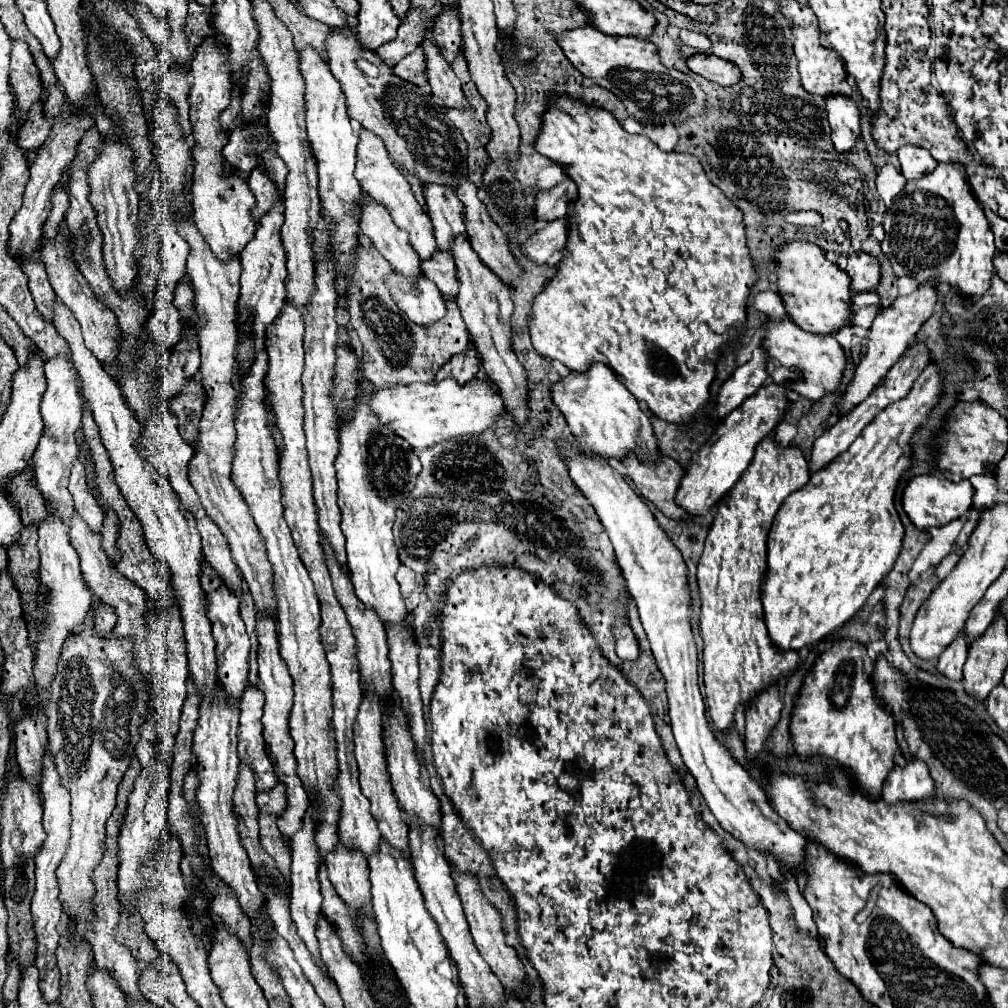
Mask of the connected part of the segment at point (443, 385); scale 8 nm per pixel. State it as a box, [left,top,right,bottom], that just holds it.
[370,376,506,448]

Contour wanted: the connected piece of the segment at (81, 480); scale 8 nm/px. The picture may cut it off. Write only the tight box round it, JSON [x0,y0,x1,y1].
[68,462,104,532]

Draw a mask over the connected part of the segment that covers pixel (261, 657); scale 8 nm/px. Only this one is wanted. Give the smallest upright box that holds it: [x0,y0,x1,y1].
[256,620,310,840]

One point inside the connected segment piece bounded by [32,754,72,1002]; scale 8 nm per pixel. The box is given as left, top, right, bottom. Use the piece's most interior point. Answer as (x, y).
(46, 908)

